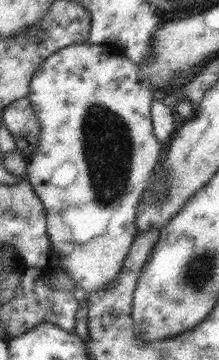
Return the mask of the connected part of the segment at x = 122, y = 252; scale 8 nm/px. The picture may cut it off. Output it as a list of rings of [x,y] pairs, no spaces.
[[[89,41],[55,51],[41,64],[39,72],[32,77],[27,94],[27,100],[33,108],[35,117],[40,120],[41,131],[39,131],[39,145],[37,151],[29,161],[26,179],[31,183],[35,194],[41,199],[47,215],[47,236],[49,237],[53,252],[52,264],[66,270],[77,286],[90,293],[108,289],[116,283],[116,278],[123,266],[125,257],[137,238],[135,219],[139,210],[142,194],[148,188],[156,165],[161,158],[161,144],[156,140],[151,120],[151,104],[160,96],[153,91],[151,81],[143,77],[141,68],[132,60],[129,60],[117,47],[111,45],[91,44]]]

